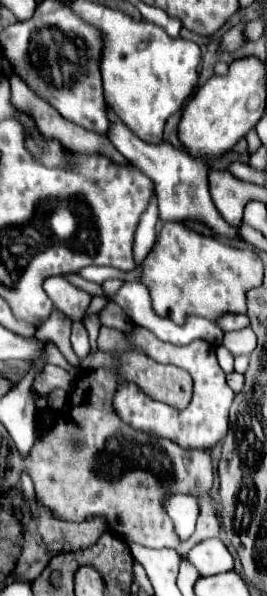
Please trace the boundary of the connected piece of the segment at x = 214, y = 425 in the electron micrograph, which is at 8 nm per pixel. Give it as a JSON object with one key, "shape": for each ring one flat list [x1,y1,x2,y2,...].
{"shape":[[134,325,130,333,124,331,124,337,126,341,130,341,130,345,134,345,146,357,158,363,172,363,180,369,186,369,194,379,194,393,192,393,192,401,188,403,188,407,178,411,162,401,154,401,136,383,122,379,114,393,114,411,118,413,122,423,130,427,138,427,142,433,170,439,185,449,214,447,226,435,228,411,234,401,234,391,228,387,226,373,220,369,218,359,216,359,216,345,212,345,206,339,196,339,188,345,172,345,172,343,160,341,154,333,150,333,146,327,140,327,140,325]]}

